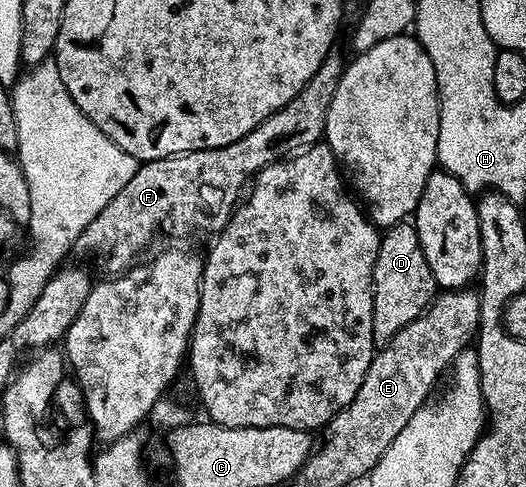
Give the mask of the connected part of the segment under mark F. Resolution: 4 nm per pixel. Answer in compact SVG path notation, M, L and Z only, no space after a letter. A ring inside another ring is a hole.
M333 49L321 61L321 69L309 77L305 89L245 137L224 147L186 151L160 159L148 159L135 168L133 177L121 193L85 225L77 237L73 251L88 255L95 262L94 270L103 277L114 277L130 271L140 262L143 250L164 231L171 239L191 239L194 235L214 237L225 229L241 202L245 188L261 169L289 159L324 138L329 105L343 76L345 58ZM243 191L243 192L242 192ZM240 194L240 195L239 195Z

